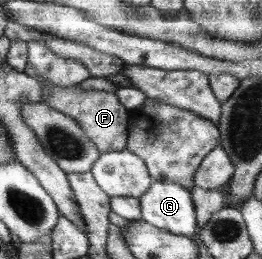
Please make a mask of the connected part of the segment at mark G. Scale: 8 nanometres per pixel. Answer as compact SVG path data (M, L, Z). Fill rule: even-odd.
M154 181L139 202L140 220L150 225L186 237L199 229L191 191L173 181Z

